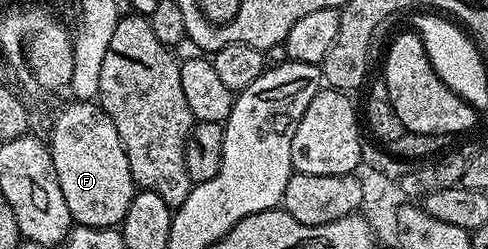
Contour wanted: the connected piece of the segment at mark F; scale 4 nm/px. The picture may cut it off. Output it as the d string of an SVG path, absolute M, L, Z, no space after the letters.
M72 100L69 103L52 126L50 141L54 172L58 172L62 196L66 196L66 208L70 208L73 223L119 227L126 216L126 208L132 203L134 183L118 128L114 128L114 120L110 120L95 101Z

